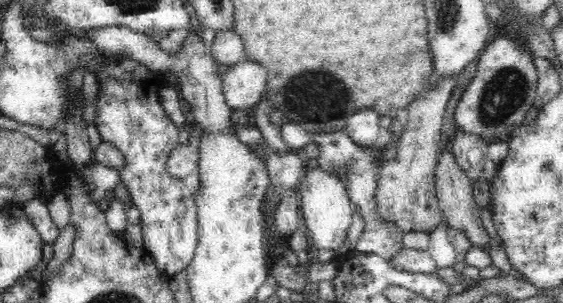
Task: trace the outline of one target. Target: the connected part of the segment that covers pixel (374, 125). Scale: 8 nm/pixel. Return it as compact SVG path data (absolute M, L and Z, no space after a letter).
M360 109L354 117L348 119L344 130L356 145L372 149L376 145L380 131L380 115L374 109Z

